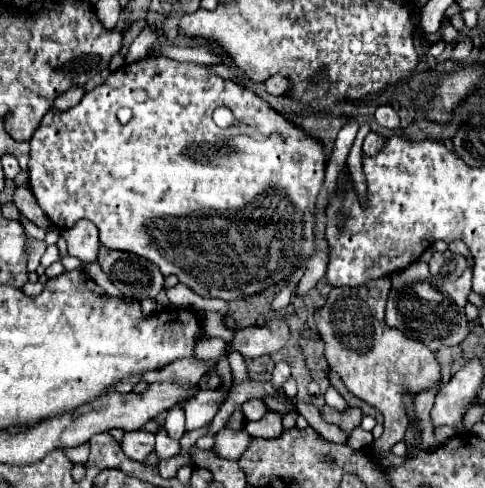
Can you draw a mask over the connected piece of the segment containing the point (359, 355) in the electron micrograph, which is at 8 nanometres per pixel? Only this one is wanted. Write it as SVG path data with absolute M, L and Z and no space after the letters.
M378 278L376 282L368 282L364 286L354 286L354 288L348 288L348 286L332 288L326 304L314 312L316 328L326 344L326 360L328 360L330 370L340 374L342 382L354 396L372 404L384 416L384 434L380 436L380 440L374 442L376 454L386 454L396 442L404 440L404 432L408 428L408 412L404 406L404 394L416 396L424 390L436 388L442 382L440 364L436 362L434 352L422 342L406 338L400 330L386 326L384 306L388 300L388 292L390 292L390 278Z

